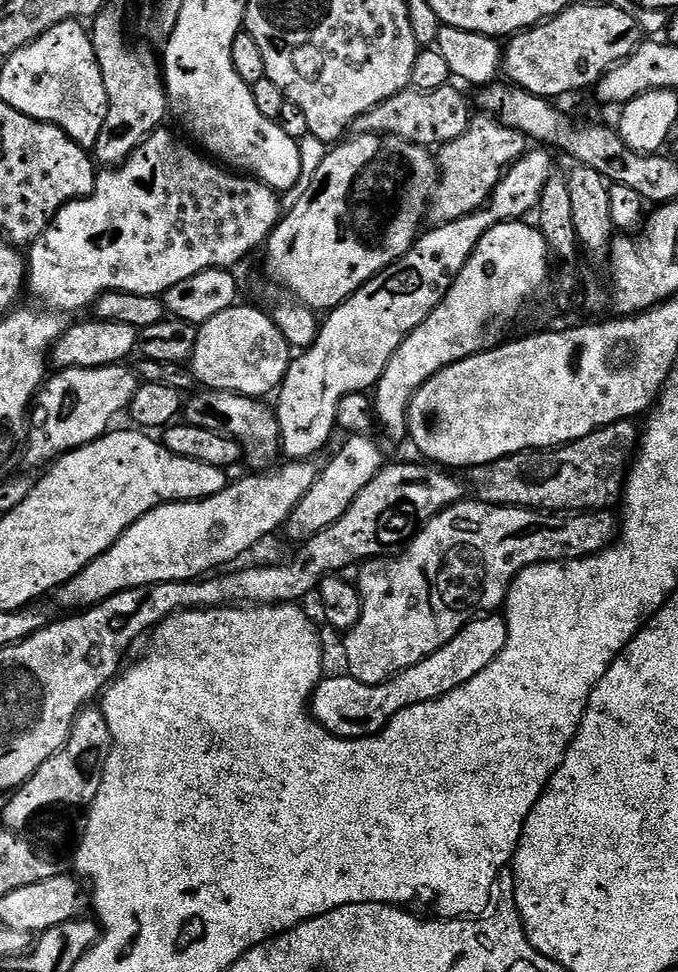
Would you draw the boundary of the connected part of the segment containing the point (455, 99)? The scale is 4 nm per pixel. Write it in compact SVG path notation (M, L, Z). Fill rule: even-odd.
M455 86L420 92L417 88L407 87L394 94L394 98L386 98L374 110L362 114L351 126L351 131L358 136L374 134L375 136L397 136L409 140L411 144L439 146L454 142L454 138L464 135L470 119L470 100L463 96Z

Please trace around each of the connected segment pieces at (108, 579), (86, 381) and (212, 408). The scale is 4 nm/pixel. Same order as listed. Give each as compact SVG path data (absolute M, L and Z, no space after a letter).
M288 462L288 463L285 463L285 465L286 465L285 468L280 469L278 472L274 473L273 476L264 476L264 475L268 475L268 474L256 474L256 475L260 475L260 476L244 476L241 478L240 481L237 482L237 484L236 484L236 481L229 483L228 487L222 489L222 491L220 491L220 493L218 493L217 496L207 496L206 499L204 499L204 500L178 500L178 501L175 501L170 504L158 505L158 507L156 507L154 510L150 510L142 518L138 518L136 521L134 521L132 523L132 525L130 525L130 527L128 529L126 529L126 531L124 531L124 533L122 533L120 535L120 537L117 538L117 540L115 540L114 543L111 544L107 550L104 551L103 554L101 554L101 556L99 556L98 558L94 558L94 562L90 562L88 565L86 565L86 567L84 567L84 569L82 569L80 571L80 573L78 573L78 575L76 575L74 578L70 578L67 582L65 582L64 585L62 585L62 587L56 589L56 591L54 593L54 599L56 599L57 602L61 604L62 607L68 608L68 609L64 609L64 610L87 610L97 604L101 604L101 602L103 602L104 600L108 600L114 594L122 594L126 590L134 590L138 586L150 586L151 584L157 584L158 582L178 582L179 580L198 580L198 579L201 579L201 577L203 577L205 574L211 573L213 570L223 569L225 566L228 566L228 565L223 566L223 564L228 564L231 562L231 560L236 560L239 558L239 556L246 555L247 552L250 551L251 548L254 547L255 544L259 542L259 540L266 539L267 536L271 534L271 532L278 531L278 533L279 533L281 531L281 529L283 529L285 527L285 524L287 523L288 519L291 517L292 512L295 510L295 508L298 506L298 504L300 502L302 502L302 500L306 496L307 492L311 490L311 487L314 486L316 479L317 479L317 475L318 475L318 468L315 468L315 466L314 466L315 463L312 463L312 462Z
M128 366L66 368L55 374L47 377L30 409L27 467L43 469L59 460L65 452L72 452L103 436L113 427L112 419L127 409L138 387L138 377Z
M211 390L201 391L201 396L193 395L184 405L183 419L194 426L202 426L206 430L214 430L223 436L229 436L239 442L243 455L252 464L257 464L257 469L264 470L267 464L272 464L276 459L281 459L282 445L280 442L280 423L275 411L264 405L263 399L254 396L243 396L237 392L214 392Z

